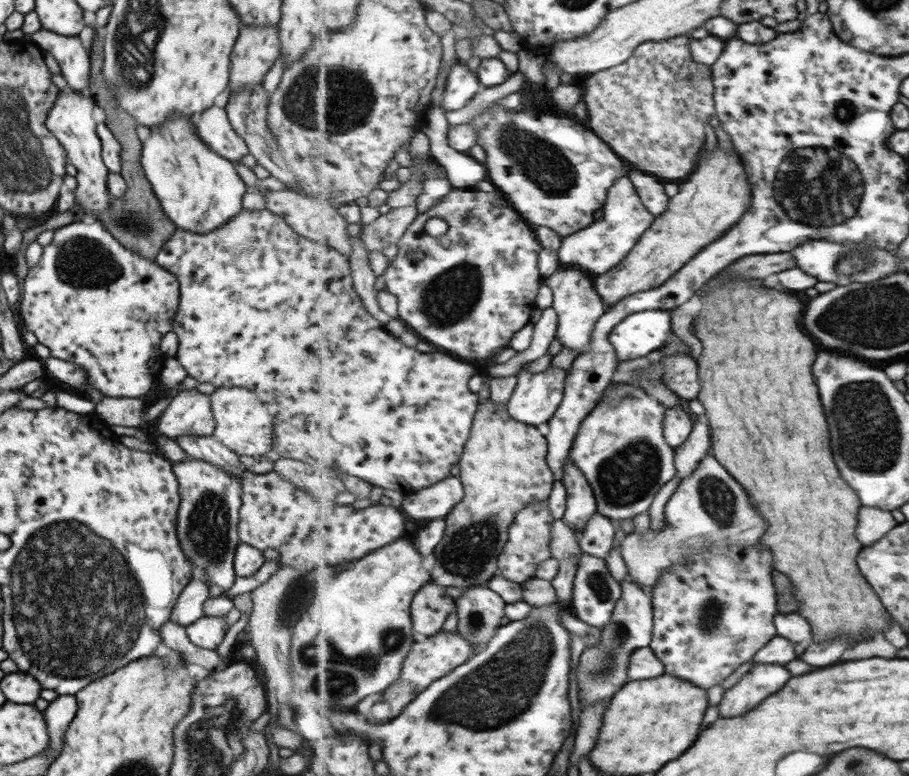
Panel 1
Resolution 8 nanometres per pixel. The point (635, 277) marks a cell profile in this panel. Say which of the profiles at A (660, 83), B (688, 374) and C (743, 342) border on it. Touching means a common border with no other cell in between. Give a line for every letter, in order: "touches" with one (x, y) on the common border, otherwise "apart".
A: touches (695, 168)
B: apart
C: apart

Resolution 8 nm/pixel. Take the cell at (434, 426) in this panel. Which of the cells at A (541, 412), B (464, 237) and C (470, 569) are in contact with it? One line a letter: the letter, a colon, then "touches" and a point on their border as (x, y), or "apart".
A: apart
B: touches (459, 357)
C: touches (471, 433)

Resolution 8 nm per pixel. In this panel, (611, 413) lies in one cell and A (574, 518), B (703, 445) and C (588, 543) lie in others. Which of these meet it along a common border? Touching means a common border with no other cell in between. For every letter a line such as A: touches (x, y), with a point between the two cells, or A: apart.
A: touches (587, 480)
B: touches (675, 462)
C: touches (606, 516)

